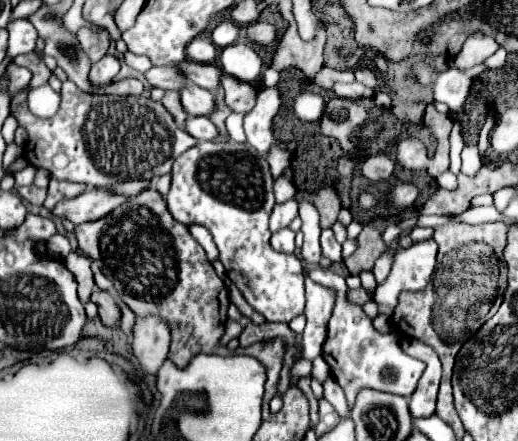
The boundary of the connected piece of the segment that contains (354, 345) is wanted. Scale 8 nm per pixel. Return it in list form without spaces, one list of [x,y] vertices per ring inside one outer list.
[[[321,266],[311,268],[309,276],[313,282],[335,292],[335,306],[333,306],[333,314],[329,318],[327,340],[323,344],[323,358],[329,364],[333,378],[345,390],[349,406],[353,406],[355,396],[361,388],[373,388],[373,390],[391,392],[391,394],[409,398],[417,388],[417,382],[421,378],[421,372],[425,370],[425,364],[403,352],[399,334],[395,334],[395,332],[383,334],[383,332],[375,330],[371,318],[363,312],[363,308],[349,304],[345,300],[347,284],[345,284],[343,276],[335,274],[327,268],[321,268]]]

